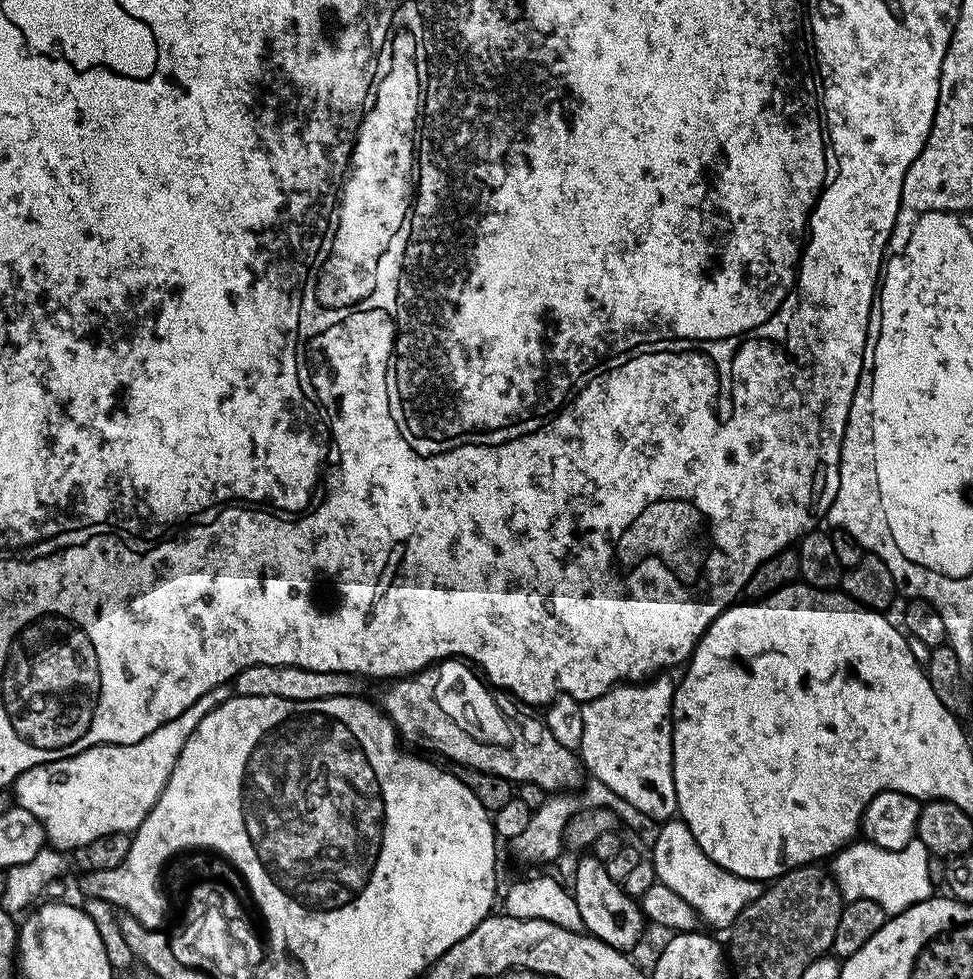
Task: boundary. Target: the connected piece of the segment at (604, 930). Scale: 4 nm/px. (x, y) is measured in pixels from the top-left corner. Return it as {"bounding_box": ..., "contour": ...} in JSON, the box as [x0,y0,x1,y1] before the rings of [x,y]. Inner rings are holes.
{"bounding_box":[570,854,646,953],"contour":[[[591,854],[581,855],[577,860],[580,861],[576,864],[576,881],[570,884],[570,891],[584,923],[583,931],[587,935],[596,936],[610,947],[627,953],[632,950],[628,948],[634,947],[639,942],[640,935],[644,932],[646,927],[644,911],[633,897],[625,894],[617,880],[610,878],[605,861]]]}

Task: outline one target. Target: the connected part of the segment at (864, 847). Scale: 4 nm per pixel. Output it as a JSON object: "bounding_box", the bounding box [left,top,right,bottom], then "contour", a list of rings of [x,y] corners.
{"bounding_box":[830,838,934,914],"contour":[[[918,838],[902,846],[902,850],[882,850],[876,844],[853,842],[836,853],[830,871],[845,901],[878,902],[884,912],[895,914],[905,912],[918,902],[932,899],[934,887],[927,865],[929,855],[928,848]]]}

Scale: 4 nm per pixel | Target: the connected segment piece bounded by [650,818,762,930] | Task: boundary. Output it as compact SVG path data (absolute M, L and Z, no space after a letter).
M671 818L661 823L658 830L658 838L650 845L650 859L656 867L656 879L661 884L670 886L674 894L690 902L697 917L716 928L731 929L732 924L742 914L750 902L758 899L762 891L761 881L742 878L738 874L730 874L718 862L714 862L694 842L694 834L685 826L679 818Z

